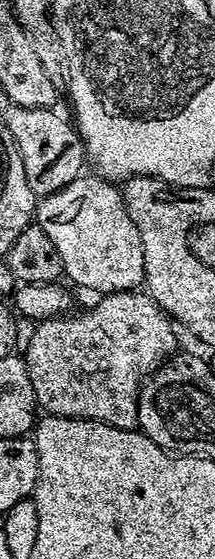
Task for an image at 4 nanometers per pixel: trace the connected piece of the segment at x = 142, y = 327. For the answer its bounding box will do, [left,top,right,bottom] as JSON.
[24,290,179,430]

